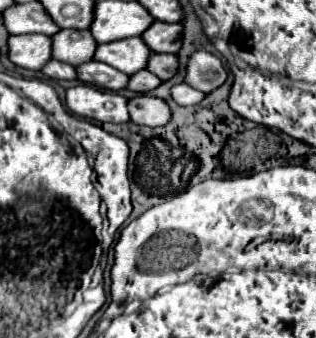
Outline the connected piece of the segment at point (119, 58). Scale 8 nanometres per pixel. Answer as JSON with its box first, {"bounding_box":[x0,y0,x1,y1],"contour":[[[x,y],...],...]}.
{"bounding_box":[93,37,149,75],"contour":[[[139,37],[131,39],[117,39],[113,43],[103,43],[95,49],[93,59],[107,63],[115,69],[119,69],[125,75],[133,75],[147,67],[149,59],[149,47]]]}

